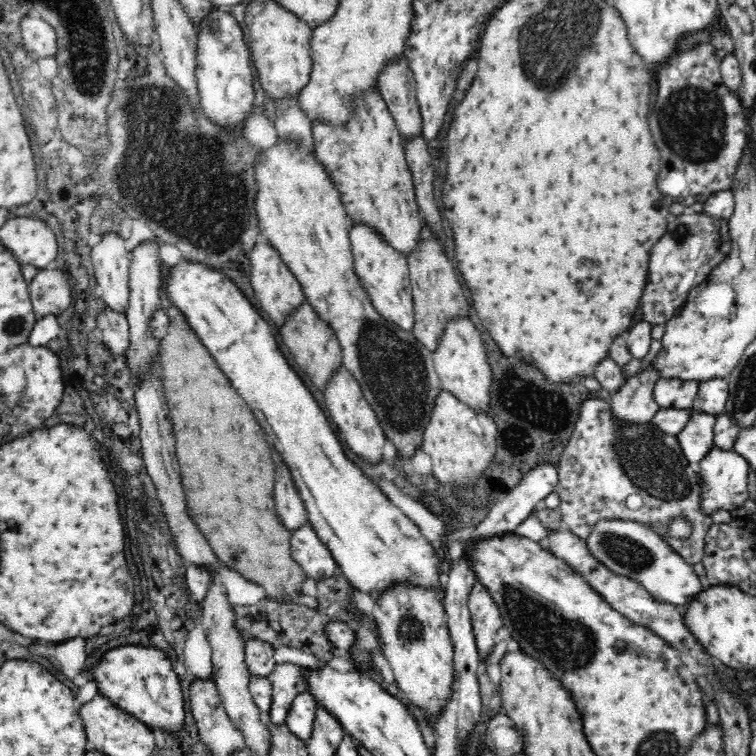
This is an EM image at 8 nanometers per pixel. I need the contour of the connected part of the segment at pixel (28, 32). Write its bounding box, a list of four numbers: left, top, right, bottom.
[19,14,56,58]

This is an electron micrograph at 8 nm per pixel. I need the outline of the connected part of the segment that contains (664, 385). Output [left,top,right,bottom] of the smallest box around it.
[654,377,698,409]

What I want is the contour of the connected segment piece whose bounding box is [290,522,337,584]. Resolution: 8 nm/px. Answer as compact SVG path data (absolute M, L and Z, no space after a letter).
M310 522L291 531L290 542L292 557L308 579L318 584L331 578L337 562L329 548L318 538Z

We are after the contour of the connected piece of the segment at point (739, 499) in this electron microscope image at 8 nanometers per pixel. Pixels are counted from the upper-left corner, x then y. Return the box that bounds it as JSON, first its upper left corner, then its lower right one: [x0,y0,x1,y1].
[695,447,751,515]

